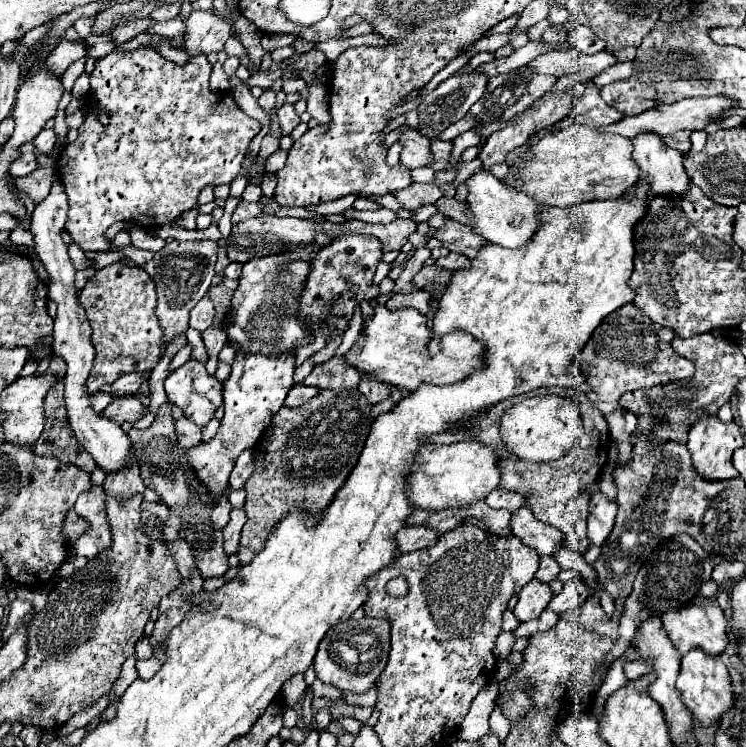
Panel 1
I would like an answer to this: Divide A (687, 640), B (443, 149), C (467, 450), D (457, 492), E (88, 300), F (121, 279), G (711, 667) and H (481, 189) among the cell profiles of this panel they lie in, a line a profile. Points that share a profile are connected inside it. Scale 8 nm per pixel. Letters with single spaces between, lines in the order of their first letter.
A
B
C D
E F
G
H

